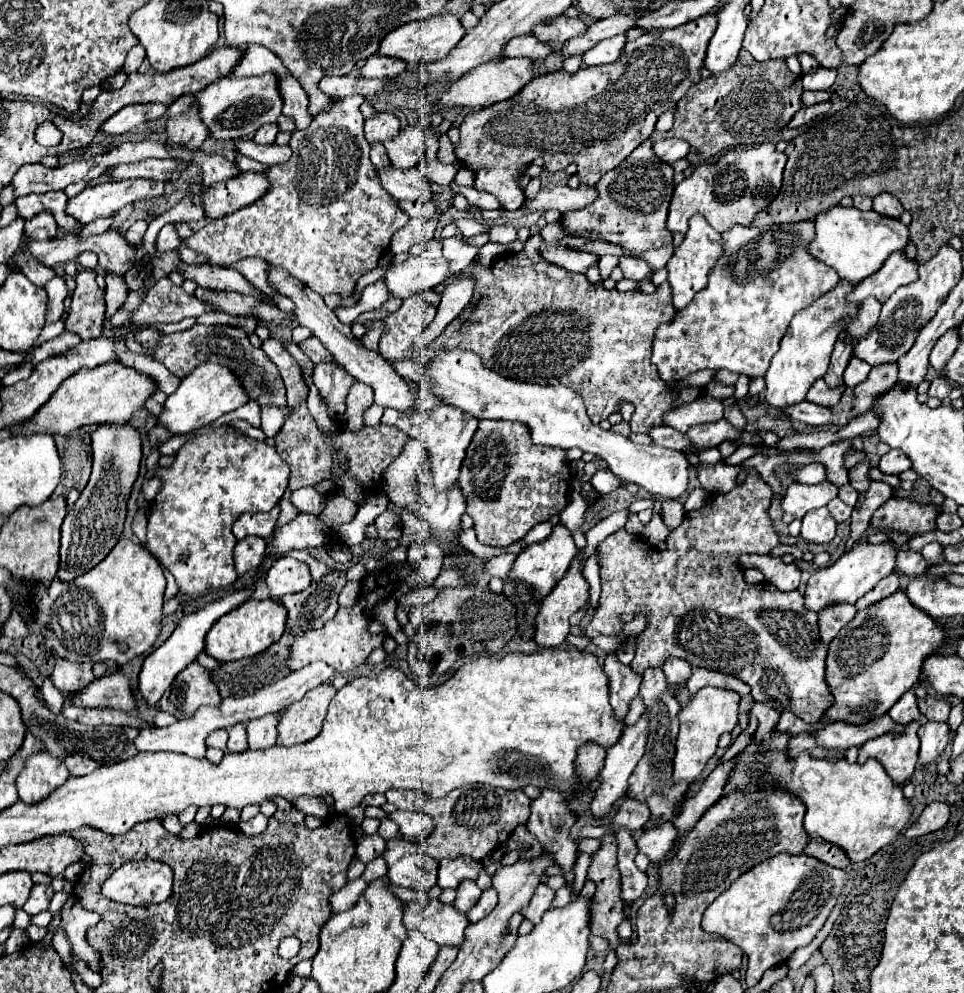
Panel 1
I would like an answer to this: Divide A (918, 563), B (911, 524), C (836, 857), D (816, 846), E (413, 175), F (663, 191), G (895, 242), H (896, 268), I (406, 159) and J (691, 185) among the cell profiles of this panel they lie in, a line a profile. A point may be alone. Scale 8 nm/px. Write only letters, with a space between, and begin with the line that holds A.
A
B
C D
E
F
G
H
I
J

